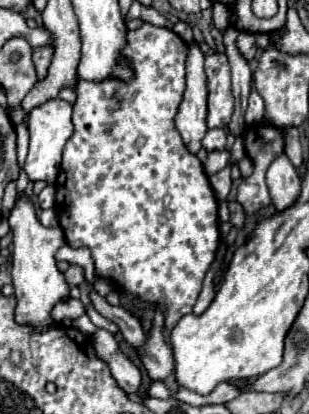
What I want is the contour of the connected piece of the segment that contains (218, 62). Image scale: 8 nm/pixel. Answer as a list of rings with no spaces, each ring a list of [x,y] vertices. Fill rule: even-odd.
[[[224,53],[205,56],[207,88],[209,88],[209,110],[207,128],[225,128],[233,116],[233,92],[231,92],[231,72]]]

